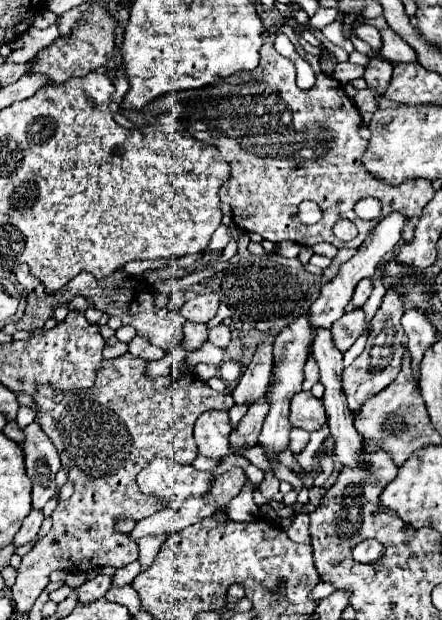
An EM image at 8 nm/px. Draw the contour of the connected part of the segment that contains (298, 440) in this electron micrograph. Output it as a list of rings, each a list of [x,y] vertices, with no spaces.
[[[294,427],[290,431],[290,449],[292,449],[292,453],[300,453],[304,449],[304,445],[308,443],[308,439],[310,439],[308,431],[302,431],[302,429]]]

